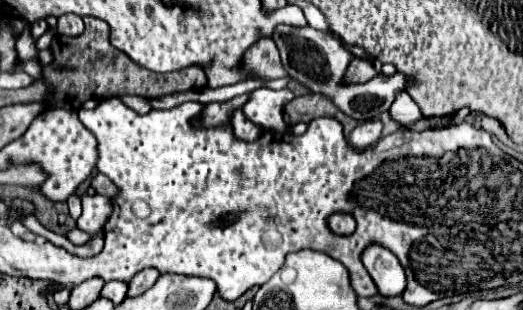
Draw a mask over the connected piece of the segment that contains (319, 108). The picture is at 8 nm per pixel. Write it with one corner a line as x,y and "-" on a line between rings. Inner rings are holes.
322,93
296,97
284,109
284,121
288,125
296,125
300,121
310,123
316,117
334,117
342,125
346,125
346,131
352,131
356,127
356,121
348,119
340,109
336,109
336,105
332,103
332,99
326,97
326,95
322,95

